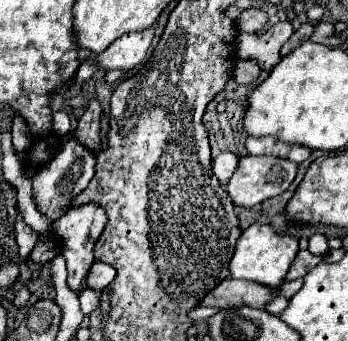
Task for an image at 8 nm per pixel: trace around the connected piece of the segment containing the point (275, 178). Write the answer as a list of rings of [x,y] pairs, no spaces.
[[[242,156],[228,194],[236,206],[252,208],[288,190],[296,178],[298,164],[276,156]]]

